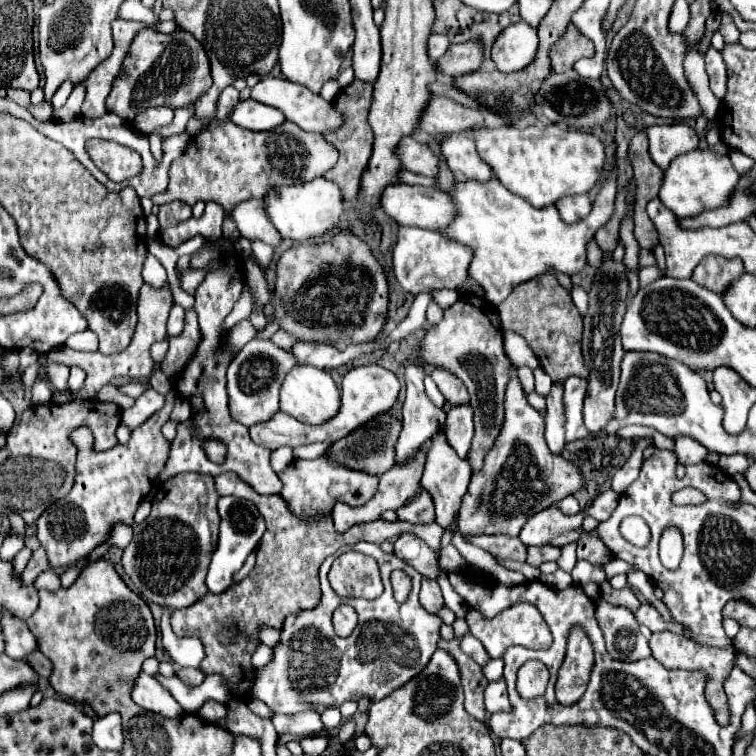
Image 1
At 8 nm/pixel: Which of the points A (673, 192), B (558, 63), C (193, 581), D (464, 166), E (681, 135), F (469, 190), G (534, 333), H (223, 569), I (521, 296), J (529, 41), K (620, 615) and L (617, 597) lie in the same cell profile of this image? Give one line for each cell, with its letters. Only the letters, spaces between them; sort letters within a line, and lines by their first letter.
A
B
C
D
E
F
G I
H
J
K
L

